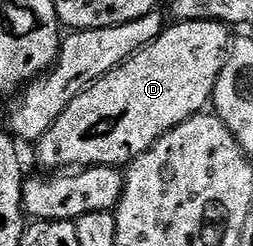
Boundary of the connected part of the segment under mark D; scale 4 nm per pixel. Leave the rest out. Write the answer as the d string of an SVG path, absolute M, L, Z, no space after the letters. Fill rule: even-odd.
M196 20L195 22L173 22L166 27L165 31L159 34L159 38L155 38L155 42L151 42L143 50L139 50L130 56L129 59L117 67L112 68L102 80L96 80L88 88L84 88L67 106L67 110L63 110L63 114L59 114L59 118L50 126L41 139L36 141L37 160L45 168L57 168L53 170L82 170L92 168L94 165L102 164L108 168L114 166L128 166L132 160L138 160L140 156L147 150L151 150L151 146L155 146L155 142L159 138L163 138L163 134L167 134L175 126L179 126L183 122L187 122L187 118L204 113L210 107L213 91L215 90L215 82L219 78L219 74L225 65L225 54L229 50L231 43L230 29L226 25L221 24L218 20Z

